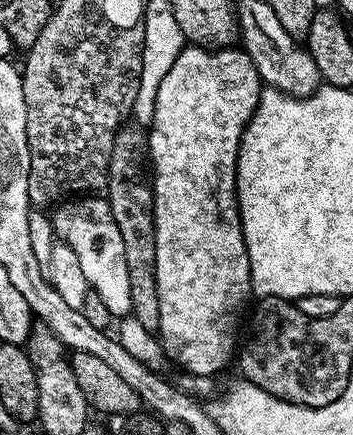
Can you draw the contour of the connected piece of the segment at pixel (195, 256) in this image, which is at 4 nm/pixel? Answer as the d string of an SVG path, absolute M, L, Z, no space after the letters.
M188 45L180 52L180 56L174 61L174 65L170 65L170 73L166 73L166 77L162 77L162 85L158 85L158 97L154 101L154 117L151 126L147 128L148 132L148 157L150 160L150 178L152 180L152 196L154 197L154 229L156 230L156 248L158 249L158 257L156 258L156 276L158 277L158 313L160 314L160 329L158 332L159 342L163 346L163 354L173 359L182 370L188 371L192 377L216 377L216 374L227 365L228 362L233 362L234 348L237 346L235 335L236 330L240 327L240 314L244 311L244 302L247 301L248 295L253 294L252 289L252 274L250 273L250 257L246 249L246 241L242 233L242 221L240 220L240 206L238 205L238 197L236 196L236 162L238 161L238 153L240 152L240 142L244 136L246 125L250 121L250 117L256 112L256 106L260 100L260 92L262 90L262 80L255 67L254 61L248 56L243 49L237 49L235 46L226 47L223 49L209 49L203 45Z

